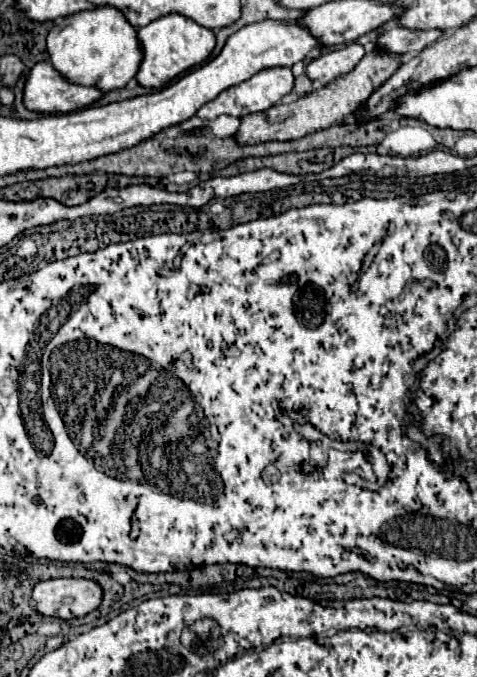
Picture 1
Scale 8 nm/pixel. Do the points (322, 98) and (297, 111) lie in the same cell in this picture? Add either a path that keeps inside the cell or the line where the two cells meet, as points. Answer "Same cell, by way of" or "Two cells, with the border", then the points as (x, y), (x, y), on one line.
Same cell, by way of (309, 105)

